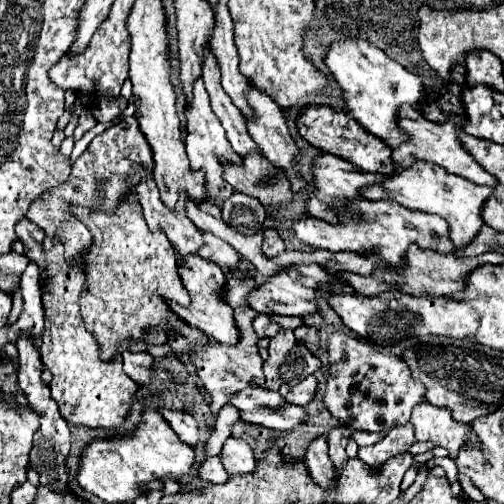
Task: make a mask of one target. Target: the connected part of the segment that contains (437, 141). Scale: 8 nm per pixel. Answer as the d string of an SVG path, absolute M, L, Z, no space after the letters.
M402 105L400 107L400 129L404 129L404 133L408 133L408 141L404 141L404 145L398 145L396 149L392 149L392 161L398 169L408 169L414 161L422 159L422 161L430 161L430 163L436 163L440 167L444 167L448 173L452 175L460 175L468 181L474 181L478 185L488 185L488 187L494 187L498 181L496 177L492 177L490 173L486 173L474 159L472 155L460 145L458 137L456 137L456 131L462 129L462 121L460 117L456 117L456 123L452 125L452 117L448 117L448 121L444 123L432 123L428 121L426 117L422 117L422 113L416 109L416 107L410 107L410 105Z

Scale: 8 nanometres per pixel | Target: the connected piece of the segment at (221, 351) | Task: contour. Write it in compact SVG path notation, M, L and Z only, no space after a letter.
M248 277L248 279L238 281L236 287L228 287L228 291L224 295L224 301L228 301L228 305L232 305L232 311L234 311L234 317L236 317L236 327L240 329L240 341L232 347L212 341L210 345L196 345L196 347L190 349L190 359L192 359L192 365L196 367L196 375L200 377L202 387L206 387L206 391L212 395L212 403L210 403L212 417L218 415L222 405L226 405L226 401L234 393L238 393L240 389L246 389L246 387L256 387L254 377L258 374L257 366L263 366L264 363L258 353L257 342L259 338L252 326L252 321L256 319L258 313L254 313L246 303L246 297L248 297L248 293L252 291L254 285L258 285L258 283L252 277Z

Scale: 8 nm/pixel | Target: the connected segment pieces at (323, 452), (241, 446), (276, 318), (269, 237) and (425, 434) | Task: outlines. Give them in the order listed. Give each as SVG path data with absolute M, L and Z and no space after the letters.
M318 435L310 445L306 447L306 465L316 483L320 483L324 489L334 483L334 465L328 457L328 443L324 435Z
M228 437L220 451L220 463L228 473L252 473L256 469L256 459L250 445L242 439Z
M272 315L271 319L283 329L294 330L296 327L302 326L304 324L302 318L296 316Z
M264 229L264 243L262 243L262 253L266 257L276 257L284 251L284 241L274 229Z
M422 401L412 409L410 423L414 425L414 435L418 441L432 441L448 449L452 459L456 459L464 441L470 439L470 425L452 421L448 409L428 405L428 401Z

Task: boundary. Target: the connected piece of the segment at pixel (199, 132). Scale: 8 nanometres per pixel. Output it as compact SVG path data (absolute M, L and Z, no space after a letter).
M198 79L194 83L194 97L192 101L186 105L186 119L188 119L188 137L186 137L186 151L190 157L190 165L192 169L202 169L206 171L206 189L208 189L208 201L214 205L220 205L224 199L228 199L234 189L222 179L222 171L224 167L220 165L218 157L226 157L232 163L238 163L238 153L232 153L232 147L228 145L228 139L224 137L224 129L218 121L218 117L212 113L210 109L210 101L208 101L208 93L204 89L202 79Z

